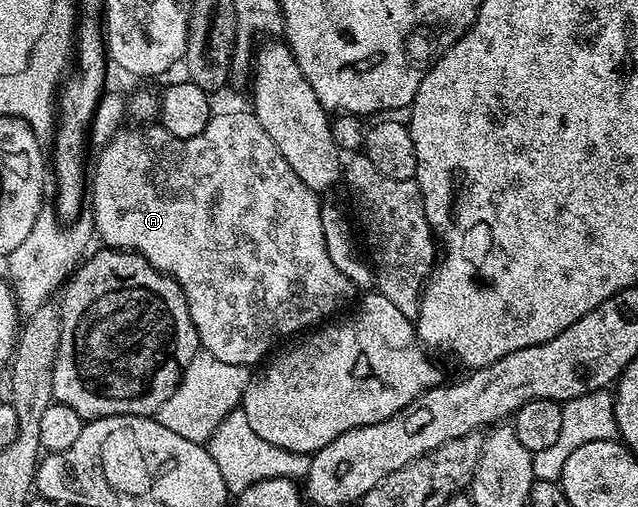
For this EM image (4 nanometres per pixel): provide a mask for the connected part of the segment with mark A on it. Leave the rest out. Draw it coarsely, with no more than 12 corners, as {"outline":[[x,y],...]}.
{"outline":[[249,110],[93,160],[101,242],[249,368],[354,284]]}

